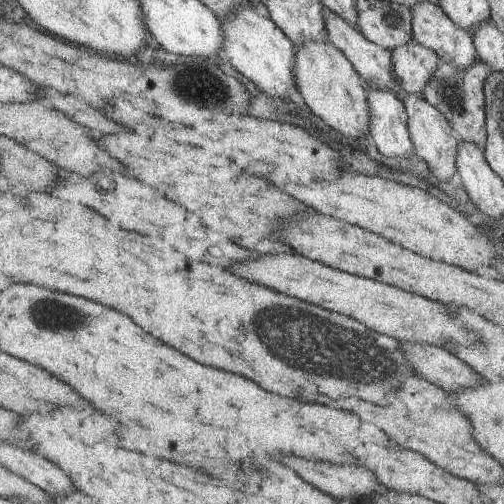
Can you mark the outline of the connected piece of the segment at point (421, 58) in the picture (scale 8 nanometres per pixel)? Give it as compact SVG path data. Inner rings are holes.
M406 42L392 53L393 78L402 91L409 94L424 94L437 68L437 54L419 43Z

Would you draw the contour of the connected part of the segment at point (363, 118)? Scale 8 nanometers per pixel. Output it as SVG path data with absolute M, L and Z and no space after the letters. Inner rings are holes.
M309 38L295 45L295 50L295 80L310 110L339 134L369 146L369 93L351 60L331 40L317 42Z

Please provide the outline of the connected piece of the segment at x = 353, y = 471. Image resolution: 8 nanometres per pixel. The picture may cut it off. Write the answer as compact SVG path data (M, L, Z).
M285 456L281 460L293 470L297 470L297 474L301 474L309 484L325 490L329 496L353 500L363 496L367 490L377 492L377 484L373 484L373 478L369 476L371 472L367 468L349 466L349 464L347 466L323 464L323 462L313 462L305 458L299 460L297 456Z

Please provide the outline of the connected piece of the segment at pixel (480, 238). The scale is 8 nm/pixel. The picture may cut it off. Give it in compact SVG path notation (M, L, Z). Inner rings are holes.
M351 172L341 174L339 180L325 180L313 184L299 188L299 194L293 196L305 200L305 204L323 214L351 222L353 226L373 230L389 242L396 243L415 254L434 261L443 261L469 272L480 266L489 267L497 258L489 235L485 234L486 230L483 232L472 225L459 210L430 193L427 194L427 190L421 190L419 185L403 186L377 176L351 176Z

